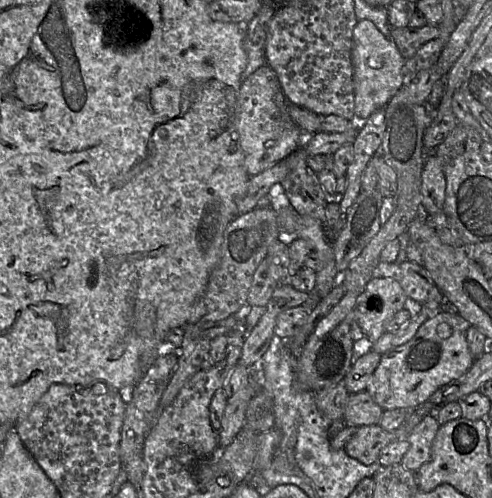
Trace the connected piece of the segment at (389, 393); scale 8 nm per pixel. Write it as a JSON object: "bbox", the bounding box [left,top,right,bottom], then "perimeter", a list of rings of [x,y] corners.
{"bbox":[365,307,475,411],"perimeter":[[[453,307],[441,310],[422,324],[408,342],[381,355],[365,390],[384,411],[421,406],[440,387],[459,379],[473,365],[475,359],[466,340],[468,326]]]}

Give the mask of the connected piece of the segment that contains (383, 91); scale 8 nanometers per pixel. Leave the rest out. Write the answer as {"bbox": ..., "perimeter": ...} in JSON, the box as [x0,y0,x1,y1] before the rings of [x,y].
{"bbox":[351,19,406,121],"perimeter":[[[368,19],[358,20],[353,29],[351,63],[354,88],[354,113],[357,121],[364,121],[377,109],[383,108],[405,85],[402,74],[406,59]]]}

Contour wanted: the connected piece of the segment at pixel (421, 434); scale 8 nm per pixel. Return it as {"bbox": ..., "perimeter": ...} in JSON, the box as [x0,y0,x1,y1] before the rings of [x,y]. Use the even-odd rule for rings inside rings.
{"bbox":[401,415,440,476],"perimeter":[[[426,415],[407,437],[409,449],[403,456],[401,465],[415,476],[420,467],[430,459],[432,444],[439,427],[440,424],[433,415]]]}

